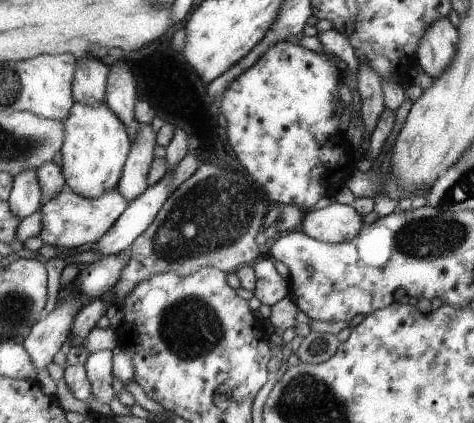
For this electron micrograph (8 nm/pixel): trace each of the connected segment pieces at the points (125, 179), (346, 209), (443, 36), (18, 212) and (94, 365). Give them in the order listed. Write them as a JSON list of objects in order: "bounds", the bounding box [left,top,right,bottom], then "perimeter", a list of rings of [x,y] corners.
[{"bounds":[118,125,158,204],"perimeter":[[[142,125],[137,138],[132,141],[130,156],[123,168],[118,190],[129,204],[149,187],[148,173],[155,157],[154,148],[158,144],[157,135],[150,125]]]},{"bounds":[300,202,366,243],"perimeter":[[[330,202],[321,210],[305,210],[300,230],[325,243],[343,243],[355,239],[366,224],[352,205]]]},{"bounds":[417,17,458,80],"perimeter":[[[448,17],[435,20],[419,44],[417,62],[433,80],[437,79],[451,67],[458,44],[458,29],[450,23]]]},{"bounds":[8,168,42,220],"perimeter":[[[27,168],[13,178],[13,187],[8,201],[11,211],[21,220],[41,208],[41,198],[42,190],[37,169]]]},{"bounds":[85,349,116,405],"perimeter":[[[106,349],[89,353],[85,369],[91,382],[91,391],[95,400],[106,405],[113,404],[116,398],[112,386],[114,378],[113,351]]]}]

